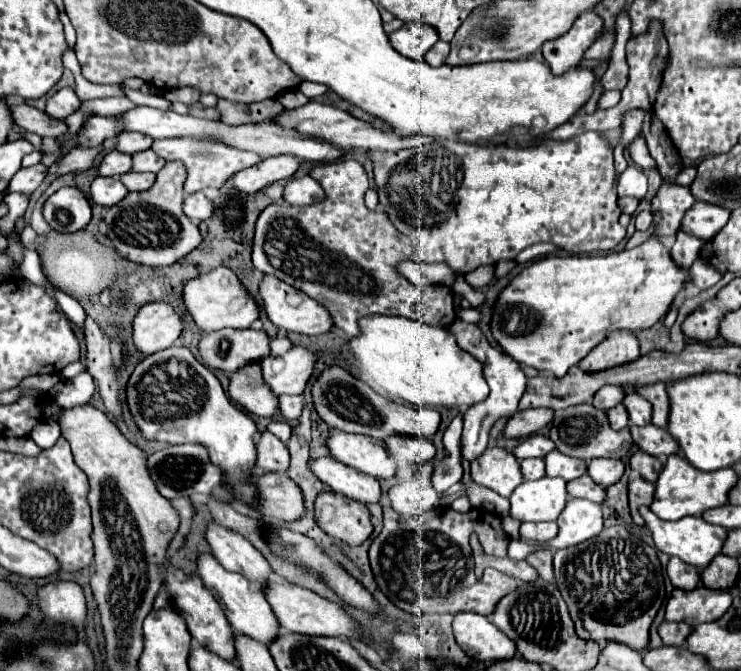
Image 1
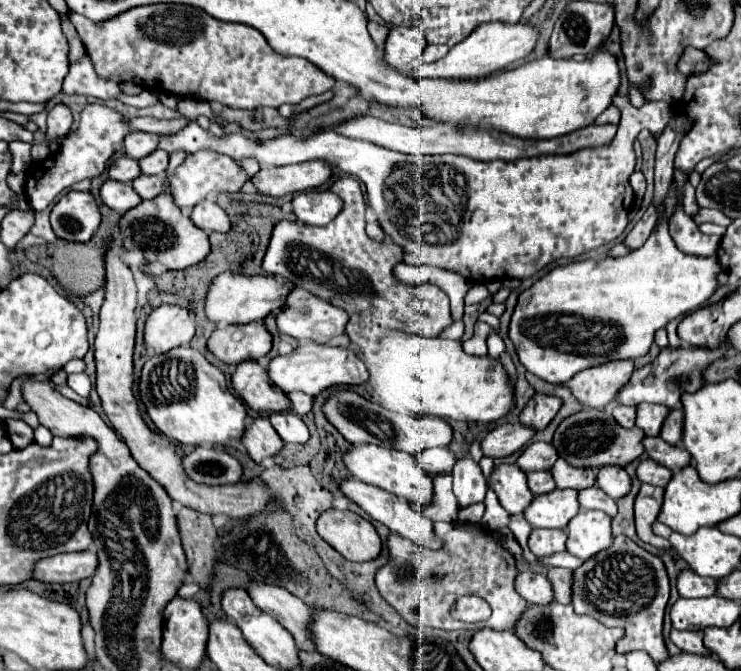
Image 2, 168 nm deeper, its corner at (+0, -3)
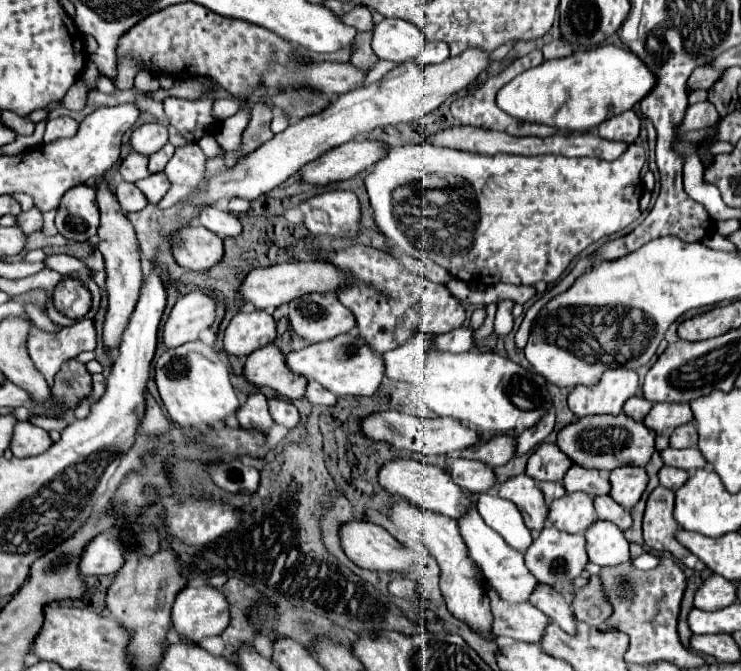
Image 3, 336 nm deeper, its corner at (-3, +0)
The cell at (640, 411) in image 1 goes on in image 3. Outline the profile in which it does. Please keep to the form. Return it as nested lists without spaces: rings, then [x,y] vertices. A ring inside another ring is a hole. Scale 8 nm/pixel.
[[[663,402],[655,404],[645,418],[645,426],[657,432],[657,450],[665,450],[669,446],[669,436],[677,426],[693,422],[693,414],[687,402]]]

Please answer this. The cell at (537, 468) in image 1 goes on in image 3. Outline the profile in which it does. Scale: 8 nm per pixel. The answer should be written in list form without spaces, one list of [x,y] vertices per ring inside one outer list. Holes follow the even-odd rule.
[[[541,482],[539,486],[541,486],[543,494],[545,494],[547,504],[551,504],[553,500],[557,500],[557,498],[561,498],[565,494],[565,488],[563,488],[561,482]]]

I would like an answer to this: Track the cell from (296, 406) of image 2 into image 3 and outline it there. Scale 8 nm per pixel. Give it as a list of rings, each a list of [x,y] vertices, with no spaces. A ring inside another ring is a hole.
[[[311,380],[311,382],[307,384],[307,394],[305,394],[305,398],[307,398],[311,404],[321,404],[321,406],[335,406],[337,400],[339,400],[339,396],[327,392],[327,390],[325,390],[323,386],[319,386],[319,382],[315,382],[315,380]]]

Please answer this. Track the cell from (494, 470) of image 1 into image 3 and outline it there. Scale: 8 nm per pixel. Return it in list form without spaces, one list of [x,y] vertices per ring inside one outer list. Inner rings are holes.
[[[521,474],[507,480],[499,486],[499,496],[517,504],[529,530],[543,530],[549,508],[545,504],[543,492],[537,488],[533,478]]]

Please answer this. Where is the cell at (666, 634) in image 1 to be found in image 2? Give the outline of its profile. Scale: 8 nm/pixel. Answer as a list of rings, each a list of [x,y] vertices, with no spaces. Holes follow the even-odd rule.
[[[670,631],[670,641],[686,651],[686,653],[700,653],[700,655],[710,655],[710,651],[702,645],[702,631]]]

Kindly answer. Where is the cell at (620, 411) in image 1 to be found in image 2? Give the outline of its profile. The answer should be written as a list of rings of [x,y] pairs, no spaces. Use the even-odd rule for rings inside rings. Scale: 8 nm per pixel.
[[[616,405],[612,411],[614,419],[618,421],[618,425],[630,429],[634,427],[634,419],[636,419],[636,407],[624,407],[624,405]]]

